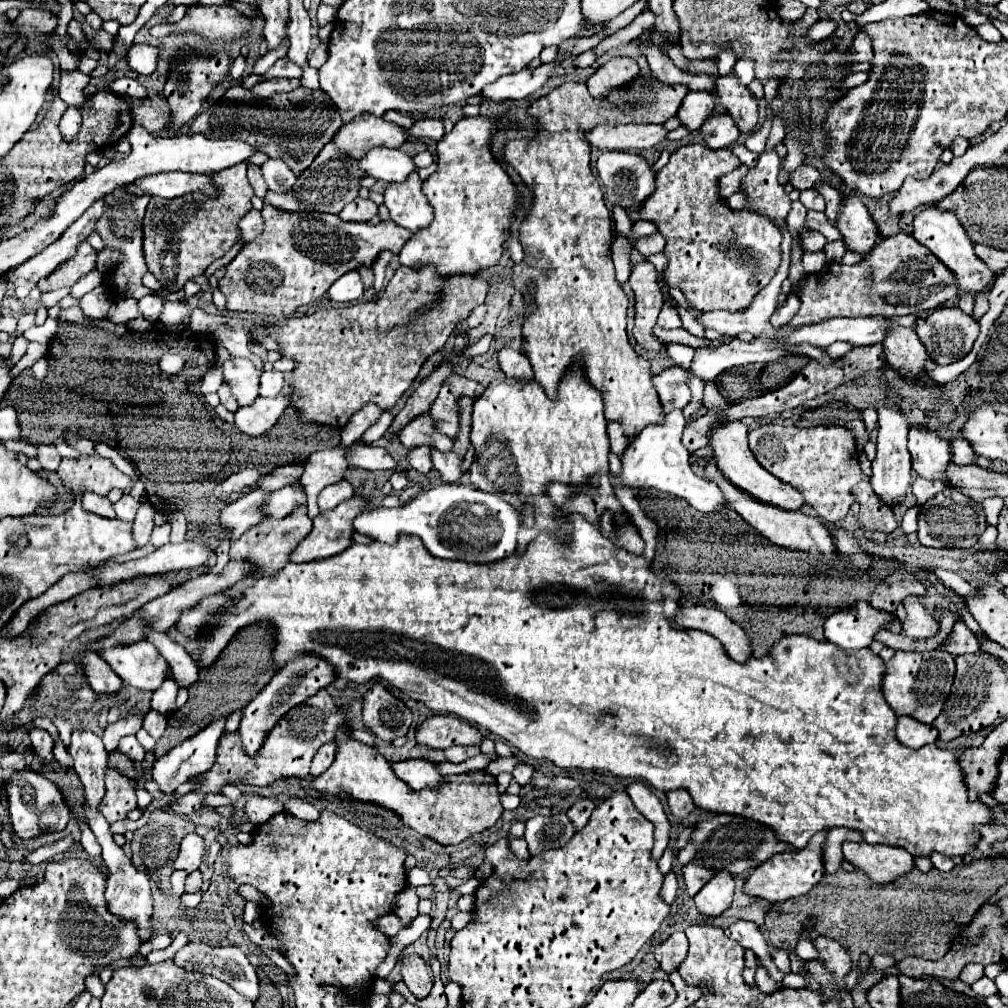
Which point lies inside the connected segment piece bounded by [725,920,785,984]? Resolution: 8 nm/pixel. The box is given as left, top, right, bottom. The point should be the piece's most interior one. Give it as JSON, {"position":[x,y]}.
{"position":[747,934]}

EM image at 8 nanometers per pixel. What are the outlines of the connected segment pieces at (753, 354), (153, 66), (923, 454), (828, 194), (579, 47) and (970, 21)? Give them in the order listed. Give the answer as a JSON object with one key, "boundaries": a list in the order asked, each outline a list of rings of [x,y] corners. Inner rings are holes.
{"boundaries":[[[[739,338],[717,348],[697,348],[691,362],[691,374],[711,382],[717,374],[727,368],[743,366],[749,362],[773,362],[785,356],[783,350],[769,348],[765,340],[753,340],[751,344],[741,342]]],[[[131,44],[125,48],[127,64],[133,72],[149,76],[157,70],[157,60],[159,60],[159,48],[149,46],[149,44]]],[[[911,428],[909,430],[909,452],[911,452],[913,470],[921,478],[937,478],[945,482],[947,486],[951,486],[951,482],[945,476],[947,466],[953,462],[953,452],[951,452],[949,442],[941,440],[933,432]]],[[[819,184],[819,186],[817,186],[817,190],[825,196],[825,204],[827,204],[825,214],[827,214],[827,218],[831,220],[831,224],[835,224],[835,216],[837,216],[837,206],[839,206],[841,194],[839,194],[835,188],[827,186],[827,184]]],[[[591,36],[591,38],[583,38],[583,40],[579,40],[569,52],[567,52],[567,56],[565,58],[569,58],[569,56],[577,56],[577,54],[581,54],[581,52],[587,52],[587,50],[591,50],[591,48],[595,48],[599,42],[603,40],[603,36]]],[[[966,7],[961,13],[965,23],[971,27],[977,27],[985,22],[990,22],[989,17],[979,13],[975,8]]]]}

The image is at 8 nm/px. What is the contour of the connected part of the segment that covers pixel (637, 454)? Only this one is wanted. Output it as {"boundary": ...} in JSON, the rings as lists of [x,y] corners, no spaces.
{"boundary":[[[669,412],[665,416],[665,424],[661,426],[647,426],[621,454],[623,472],[619,476],[619,482],[631,490],[643,488],[647,492],[667,492],[679,498],[685,498],[697,512],[703,514],[719,514],[723,510],[731,510],[727,504],[721,488],[717,482],[709,478],[699,478],[693,474],[689,462],[687,462],[687,448],[681,442],[681,434],[685,428],[683,412]]]}

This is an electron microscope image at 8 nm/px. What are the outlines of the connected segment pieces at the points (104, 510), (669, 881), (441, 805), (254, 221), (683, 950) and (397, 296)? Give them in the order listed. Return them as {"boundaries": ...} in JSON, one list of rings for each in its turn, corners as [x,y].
{"boundaries":[[[[85,492],[81,502],[83,502],[83,508],[93,512],[93,514],[99,514],[99,516],[105,516],[105,518],[115,518],[113,504],[109,502],[107,496],[99,496],[95,492]]],[[[669,872],[669,874],[665,876],[663,886],[661,886],[659,898],[661,898],[663,902],[667,902],[667,904],[673,904],[673,900],[675,900],[675,892],[677,892],[677,876],[675,876],[675,872]]],[[[339,728],[335,742],[337,742],[337,756],[333,766],[319,778],[313,778],[311,784],[311,788],[317,790],[319,794],[341,796],[343,792],[343,796],[355,802],[371,802],[383,806],[395,812],[405,826],[411,826],[415,832],[429,836],[443,846],[457,846],[463,840],[489,830],[503,814],[497,780],[485,770],[447,776],[447,782],[439,790],[423,788],[415,792],[407,788],[403,780],[395,778],[395,774],[391,772],[391,764],[375,748],[353,740],[345,728]]],[[[251,210],[241,224],[241,238],[245,240],[253,240],[263,232],[263,216],[257,210]]],[[[673,932],[665,942],[655,948],[655,960],[661,964],[661,970],[673,972],[687,956],[687,936],[685,932]]],[[[431,264],[419,272],[401,266],[377,302],[317,310],[311,316],[289,318],[283,324],[269,326],[269,334],[281,342],[281,354],[297,360],[297,368],[291,372],[287,384],[291,388],[291,404],[299,410],[299,420],[343,428],[365,402],[373,402],[383,410],[393,408],[403,392],[411,388],[423,362],[443,348],[457,324],[463,322],[475,306],[483,304],[485,296],[487,280],[483,280],[483,276],[441,276]]]]}

